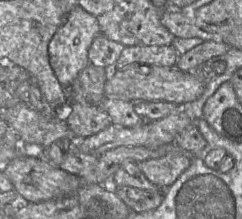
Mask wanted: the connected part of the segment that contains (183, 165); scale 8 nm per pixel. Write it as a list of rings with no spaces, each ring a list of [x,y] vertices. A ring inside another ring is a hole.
[[[172,151],[158,159],[149,159],[139,163],[146,178],[162,190],[170,187],[190,166],[192,156],[185,151]]]

